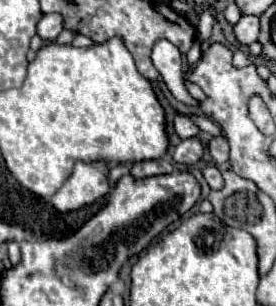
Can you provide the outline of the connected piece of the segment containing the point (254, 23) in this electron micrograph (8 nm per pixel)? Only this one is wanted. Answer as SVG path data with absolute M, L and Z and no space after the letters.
M241 16L241 20L233 26L233 34L239 44L247 46L259 36L259 18L257 16Z

